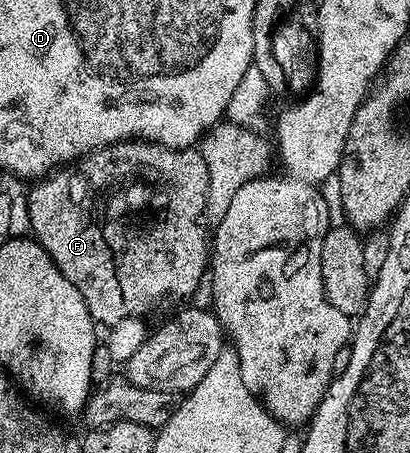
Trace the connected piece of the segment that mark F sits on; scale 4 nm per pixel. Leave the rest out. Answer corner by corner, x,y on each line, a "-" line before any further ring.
121,140
118,144
99,148
81,157
72,170
57,170
38,180
41,181
27,192
32,239
41,244
43,250
47,250
47,254
53,259
63,278
67,278
67,282
71,282
75,290
83,294
87,302
87,310
98,325
105,323
108,325
109,315
112,312
114,312
112,319
119,321
126,316
146,314
145,312
151,311
156,304
161,304
164,300
188,301
199,286
200,280
207,276
207,269
211,264
211,236
208,231
205,233
204,224
207,220
205,203
208,192
208,172
207,164
201,157
200,151
193,148
168,148
162,144
153,144
150,140

